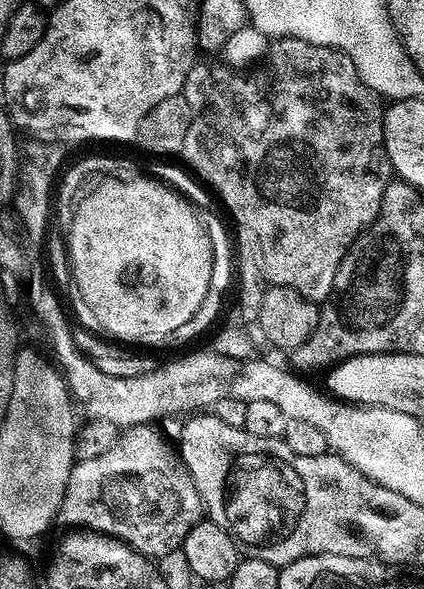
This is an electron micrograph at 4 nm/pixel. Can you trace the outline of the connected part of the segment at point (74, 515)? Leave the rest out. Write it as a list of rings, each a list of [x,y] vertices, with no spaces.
[[[149,424],[128,427],[128,429],[122,433],[121,439],[115,444],[115,448],[111,448],[111,452],[103,452],[103,456],[95,456],[95,460],[74,461],[73,471],[67,480],[67,488],[65,489],[63,500],[61,501],[61,513],[59,518],[60,521],[65,521],[67,525],[75,526],[71,528],[84,528],[89,532],[112,536],[124,542],[125,545],[131,547],[132,550],[138,550],[140,554],[145,555],[146,558],[150,560],[160,560],[164,554],[170,554],[173,550],[179,550],[184,547],[187,532],[191,532],[191,528],[196,522],[202,521],[203,507],[197,497],[195,484],[191,480],[191,476],[185,470],[185,467],[182,466],[180,457],[178,457],[174,451],[172,454],[164,440],[152,429],[154,429],[154,427]]]

